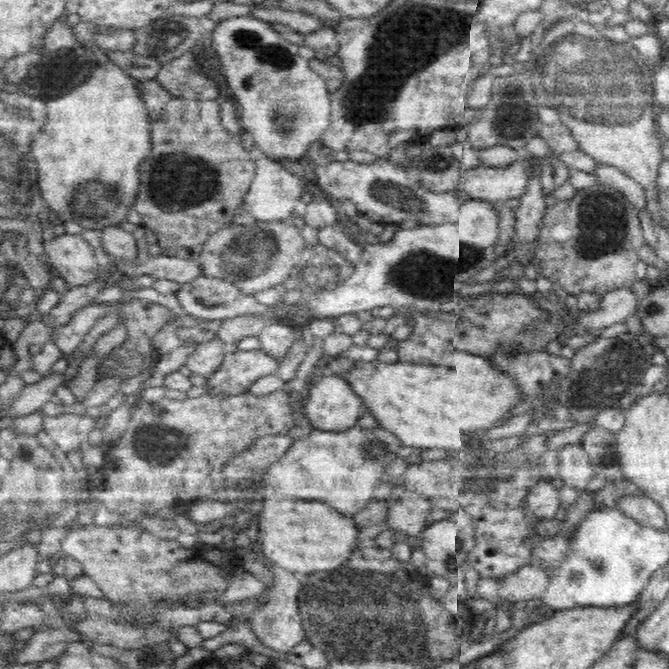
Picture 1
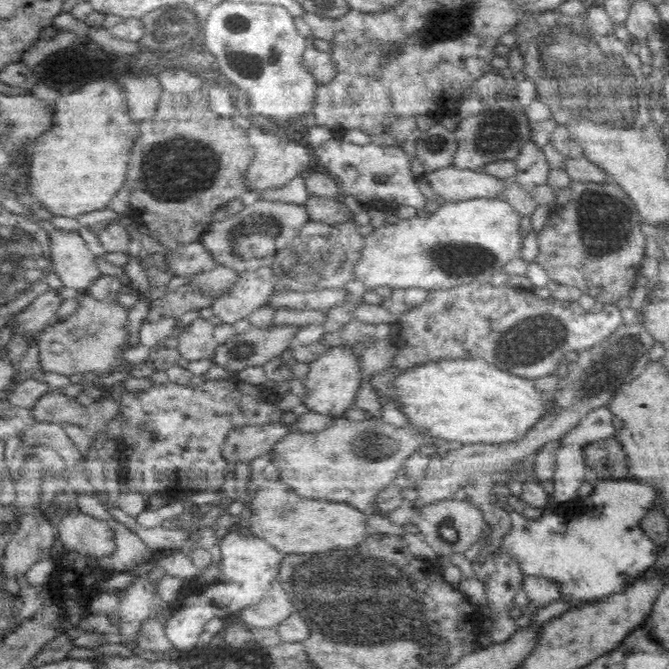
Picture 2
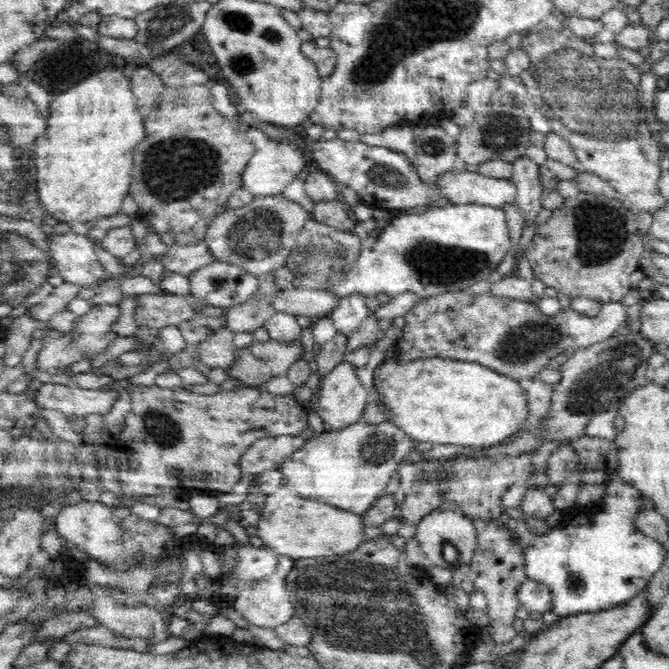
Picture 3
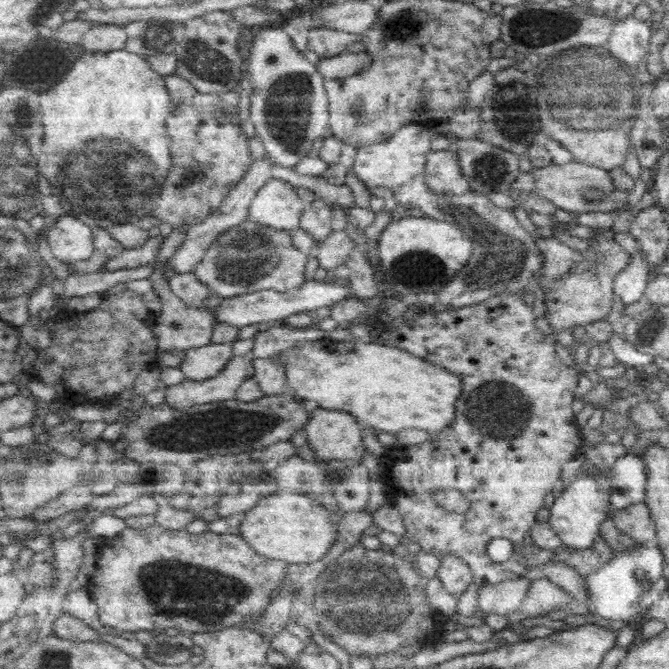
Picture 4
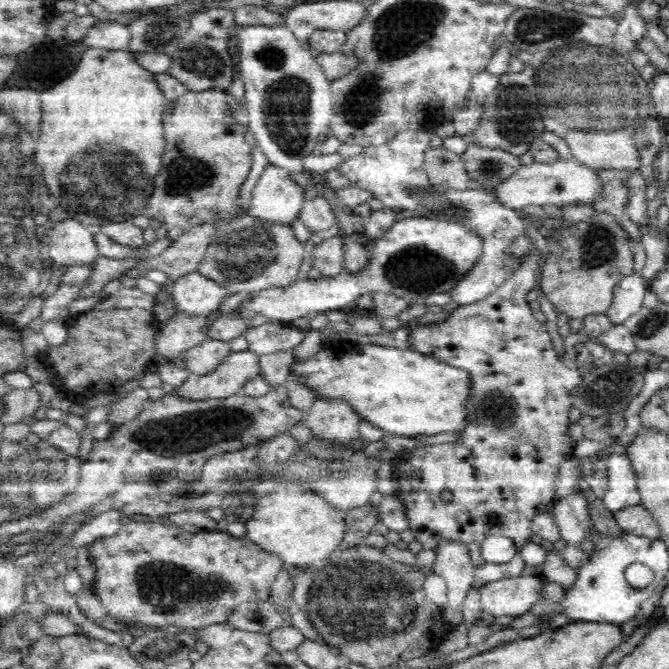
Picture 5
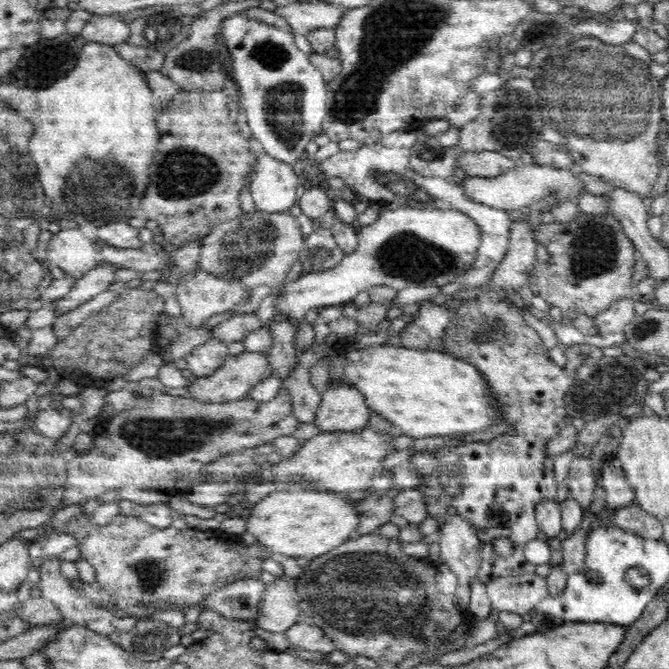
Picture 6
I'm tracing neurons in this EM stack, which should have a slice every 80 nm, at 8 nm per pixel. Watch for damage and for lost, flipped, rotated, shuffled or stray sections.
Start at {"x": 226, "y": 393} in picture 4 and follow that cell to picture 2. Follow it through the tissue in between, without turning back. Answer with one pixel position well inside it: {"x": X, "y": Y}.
{"x": 255, "y": 348}

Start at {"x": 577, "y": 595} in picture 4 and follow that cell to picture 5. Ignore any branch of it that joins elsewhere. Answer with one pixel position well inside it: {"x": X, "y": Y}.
{"x": 554, "y": 568}

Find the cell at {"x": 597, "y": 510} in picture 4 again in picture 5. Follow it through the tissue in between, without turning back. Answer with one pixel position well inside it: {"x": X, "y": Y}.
{"x": 571, "y": 515}

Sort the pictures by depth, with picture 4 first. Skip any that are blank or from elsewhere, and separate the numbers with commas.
4, 5, 6, 1, 3, 2

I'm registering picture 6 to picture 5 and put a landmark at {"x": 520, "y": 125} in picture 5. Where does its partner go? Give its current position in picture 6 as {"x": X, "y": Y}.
{"x": 518, "y": 128}

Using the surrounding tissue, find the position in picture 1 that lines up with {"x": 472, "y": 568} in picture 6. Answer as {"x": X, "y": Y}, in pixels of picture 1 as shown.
{"x": 464, "y": 564}

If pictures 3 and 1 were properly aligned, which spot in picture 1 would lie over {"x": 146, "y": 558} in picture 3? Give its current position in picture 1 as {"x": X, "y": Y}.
{"x": 148, "y": 573}

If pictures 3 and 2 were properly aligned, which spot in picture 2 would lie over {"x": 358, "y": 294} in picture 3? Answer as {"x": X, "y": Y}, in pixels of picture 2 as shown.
{"x": 356, "y": 293}

